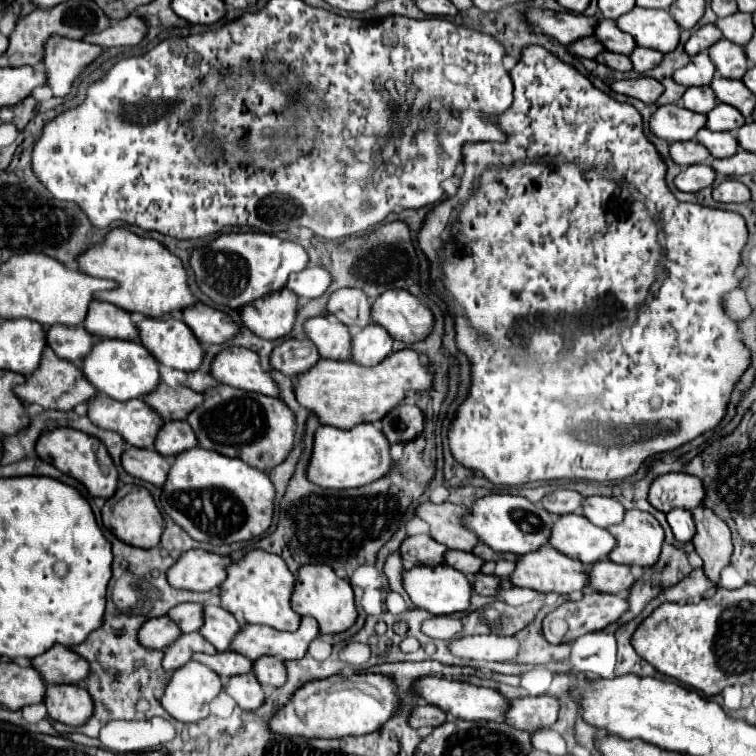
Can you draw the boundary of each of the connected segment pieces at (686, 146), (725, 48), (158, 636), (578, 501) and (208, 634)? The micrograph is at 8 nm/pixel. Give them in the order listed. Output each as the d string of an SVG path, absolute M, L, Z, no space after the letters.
M697 140L689 142L671 142L669 154L675 164L679 166L691 166L691 164L703 164L709 158L709 150L701 146Z
M721 38L717 44L713 44L709 48L709 56L723 78L741 78L749 68L743 48L727 38Z
M151 618L147 620L141 630L139 630L139 642L145 644L147 648L155 648L155 650L163 650L167 646L171 646L171 642L175 642L179 638L179 626L169 618Z
M557 488L551 494L547 494L541 500L543 508L547 508L547 512L563 516L563 514L573 514L581 508L583 504L583 496L575 490L567 490L567 488Z
M205 606L205 624L201 626L203 638L207 638L219 652L227 650L235 636L239 634L241 624L235 616L219 606Z

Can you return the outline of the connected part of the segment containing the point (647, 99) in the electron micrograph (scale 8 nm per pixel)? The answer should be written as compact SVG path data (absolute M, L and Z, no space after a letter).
M641 76L637 80L617 80L611 84L611 90L631 96L631 98L637 98L645 104L653 104L659 98L659 94L663 92L663 86L655 78Z

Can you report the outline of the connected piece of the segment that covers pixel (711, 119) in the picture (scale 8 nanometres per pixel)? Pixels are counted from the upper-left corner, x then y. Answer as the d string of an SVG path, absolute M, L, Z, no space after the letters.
M717 104L709 114L707 114L707 124L711 132L735 132L739 126L745 124L745 118L741 116L739 110L735 110L729 104Z

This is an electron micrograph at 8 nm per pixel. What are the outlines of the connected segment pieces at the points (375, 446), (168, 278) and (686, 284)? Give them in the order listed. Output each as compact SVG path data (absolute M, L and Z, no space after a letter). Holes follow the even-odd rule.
M359 424L351 430L341 430L335 426L319 426L315 432L315 446L307 476L311 482L323 488L347 490L371 484L387 476L397 462L391 456L391 444L383 436L379 424Z
M113 228L103 244L89 248L79 256L77 262L81 272L89 276L113 278L119 288L111 292L97 292L95 298L111 302L127 312L141 312L149 318L163 318L197 304L197 298L189 290L187 270L181 258L171 254L161 242L153 238L141 238L127 228Z
M529 46L529 48L525 48L525 50L523 50L523 54L521 54L521 60L519 60L519 62L517 62L517 66L515 66L515 68L513 68L513 70L511 70L511 72L509 72L509 74L511 74L511 80L513 80L513 84L515 84L515 100L513 100L513 106L511 106L511 108L509 108L509 110L507 110L507 112L505 112L505 114L501 114L501 116L499 116L499 118L497 118L497 120L499 120L499 126L501 126L501 128L503 128L503 130L505 130L505 132L507 132L507 136L509 136L509 140L507 140L507 142L505 142L505 144L501 144L501 142L477 142L477 144L465 144L465 148L463 148L463 156L465 156L465 160L463 160L463 166L465 166L465 176L463 176L463 184L461 184L461 188L459 188L459 192L457 192L457 196L455 196L455 198L453 198L453 200L445 200L445 202L443 202L443 204L439 204L439 206L435 206L435 210L433 210L433 212L429 212L429 214L427 214L427 218L425 218L425 224L423 224L423 228L421 228L421 232L419 232L419 246L421 246L421 250L423 250L423 252L425 252L425 254L427 254L427 258L428 258L428 260L429 260L429 261L430 261L430 262L431 262L431 267L430 267L430 280L431 280L431 282L432 282L432 288L433 288L433 289L434 289L434 290L435 290L435 292L436 292L436 293L437 293L437 294L438 294L438 295L439 295L439 297L440 297L440 299L441 299L441 301L443 301L443 302L444 302L444 296L445 296L445 304L446 304L446 308L447 308L447 312L448 312L448 314L450 314L450 315L451 315L451 316L452 316L452 317L453 317L453 318L454 318L454 321L455 321L455 330L457 330L457 346L459 346L459 350L461 350L461 352L465 352L465 354L467 354L467 356L469 356L469 360L471 360L471 372L473 372L473 374L471 374L471 378L473 378L473 384L471 384L471 390L469 390L469 398L467 398L467 400L465 400L465 402L463 402L463 406L461 406L461 410L457 410L457 418L455 418L455 420L453 420L453 424L451 424L451 430L449 430L449 446L451 446L451 452L453 452L453 456L455 456L455 460L457 460L457 462L461 462L461 464L463 464L463 466L467 466L467 468L473 468L473 470L479 470L479 472L481 472L481 474L483 474L483 476L485 476L485 478L487 478L487 480L491 480L491 482L493 482L493 484L495 484L495 485L502 485L502 486L518 486L518 485L520 485L520 484L527 484L527 482L537 482L537 480L559 480L559 478L569 478L569 480L595 480L595 482L605 482L605 480L621 480L621 478L627 478L627 476L631 476L631 474L635 474L635 472L637 472L637 468L639 468L639 464L641 464L641 462L643 462L643 460L645 460L645 458L649 458L649 456L653 456L653 454L659 454L659 452L665 452L665 450L673 450L673 448L677 448L677 446L681 446L681 444L685 444L685 442L689 442L689 440L693 440L693 438L695 438L695 436L699 436L699 434L703 434L703 432L707 432L707 430L711 430L711 428L715 428L715 426L717 426L717 424L719 424L719 422L721 422L721 418L723 418L723 416L725 416L725 406L727 406L727 402L729 402L729 396L731 396L731 390L733 390L733 386L735 386L735 382L737 382L737 380L739 380L739 378L741 378L741 374L743 374L743 372L745 372L745 370L747 370L747 366L749 366L749 350L747 350L747 348L745 348L745 344L743 344L743 342L741 342L741 340L739 340L739 338L737 338L737 334L735 334L735 332L737 332L737 322L735 322L735 320L731 320L731 318L729 318L729 316L725 316L725 312L723 312L723 308L721 308L721 294L725 294L725 292L729 292L729 290L733 290L733 288L737 288L737 286L739 286L739 280L737 280L737 278L735 278L735 274L733 274L733 272L735 272L735 268L737 268L737 266L739 266L739 262L741 262L741 256L739 256L739 254L741 254L741 248L743 248L743 246L745 246L745 242L747 242L747 228L745 228L745 220L743 220L743 218L741 218L741 216L739 216L739 214L735 214L735 212L727 212L727 210L719 210L719 208L707 208L707 206L699 206L699 204L685 204L685 202L679 202L679 200L677 200L677 198L675 198L675 196L673 196L673 194L671 194L671 192L669 192L669 188L667 188L667 184L665 184L665 170L667 170L667 168L665 168L665 162L663 162L663 160L661 160L661 158L659 158L659 154L657 154L657 150L655 150L655 146L653 146L653 144L651 144L651 142L649 142L649 140L647 140L647 136L645 136L645 134L643 134L643 122L641 122L641 114L639 114L639 112L637 112L637 110L635 110L635 108L633 108L633 106L631 106L631 104L621 104L621 102L617 102L617 100L613 100L613 98L611 98L611 96L607 96L607 94L603 94L603 92L601 92L601 90L599 90L599 88L595 88L595 86L593 86L593 84L591 84L591 82L589 82L589 80L587 80L587 78L585 78L585 76L581 76L581 74L579 74L579 72L577 72L577 70L575 70L575 68L573 68L573 66L569 66L569 64L565 64L565 62L561 62L561 60L559 60L559 58L555 58L555 56L551 56L551 54L549 54L549 52L547 52L547 50L545 50L545 48L541 48L541 46ZM563 152L579 152L579 164L575 164L575 162L565 162L565 158L563 158ZM545 156L549 156L549 158L555 158L555 160L557 160L557 158L559 158L559 156L561 156L561 160L563 160L563 164L559 164L559 166L553 166L553 164L549 164L549 162L543 162L543 160L545 160ZM647 184L651 184L651 188L655 188L655 208L659 208L659 216L655 216L655 218L657 218L657 220L659 220L659 222L661 222L661 226L663 226L663 234L665 234L665 256L663 256L663 266L665 266L665 270L667 270L667 280L665 280L665 282L663 282L663 286L661 286L661 288L659 288L659 292L657 292L657 294L655 294L655 296L653 296L653 297L652 297L652 298L650 298L650 299L649 299L649 300L645 300L645 296L647 296L647 288L649 288L649 286L651 286L651 282L653 282L653 276L655 276L655 270L657 270L657 264L659 264L659 260L661 260L661 254L659 254L659 244L657 244L657 226L655 226L655 240L647 240L647 208L645 208L645 204L647 204L647 196L651 196L651 188L647 188ZM639 192L641 192L641 194L643 194L643 198L645 198L645 204L643 204L643 202L639 202L639 200L637 200L637 194L639 194ZM460 206L463 206L463 208L461 208L461 214L459 214L459 216L457 216L457 218L455 218L455 240L453 240L453 244L455 244L455 250L451 250L451 248L449 248L449 246L447 246L447 254L445 254L445 256L447 256L447 258L445 258L445 262L443 262L443 272L445 272L445 286L447 286L447 288L449 288L449 292L448 292L448 291L447 291L447 289L446 289L446 288L445 288L445 287L444 287L444 285L443 285L443 283L442 283L442 280L443 280L443 276L444 276L444 275L443 275L443 273L442 273L442 270L440 270L440 268L441 268L441 263L442 263L442 261L443 261L443 258L442 258L442 251L441 251L441 245L442 245L442 242L443 242L443 240L442 240L442 237L443 237L443 235L445 235L445 233L446 233L446 231L447 231L447 228L448 228L448 227L449 227L449 226L450 226L450 225L451 225L451 224L452 224L452 222L453 222L453 220L454 220L454 216L455 216L455 214L456 214L456 211L457 211L457 209L458 209L458 208L459 208L459 207L460 207ZM627 300L637 300L637 302L635 302L635 306L637 306L637 310L636 310L636 311L635 311L635 312L632 312L632 313L634 313L634 314L629 314L629 313L628 313L628 314L626 314L626 313L625 313L625 314L624 314L624 311L621 311L621 306L623 306L623 304L627 304L627 306L629 306L629 302L627 302ZM543 312L547 312L547 322L543 322L543 316L541 316L541 314L543 314ZM613 322L617 322L617 340L615 340L615 342L613 342L613 344L605 344L605 346L603 346L603 350L599 350L599 352L597 352L597 354L595 354L595 358L593 358L593 362L587 362L587 364L586 364L586 366L583 366L583 362L579 362L579 360L573 360L573 358L571 358L571 357L570 357L570 353L559 353L559 352L563 352L563 350L575 350L575 340L577 340L577 338L581 338L581 336L585 336L585 334L599 334L599 332L601 332L601 330L603 330L603 328L605 328L605 326L609 326L609 324L613 324ZM543 332L547 332L547 334L551 334L551 338L555 338L555 342L553 342L553 344L555 344L555 345L554 345L554 346L553 346L553 348L551 348L551 350L549 350L549 348L545 348L545 350L543 350L543 348L539 348L539 350L537 350L537 348L533 348L533 346L529 346L529 342L533 342L533 340L535 340L535 338L539 338L539 336L541 336L541 334L543 334ZM653 398L659 398L659 400L661 400L661 402L659 402L659 404L657 404L657 406L653 406Z

